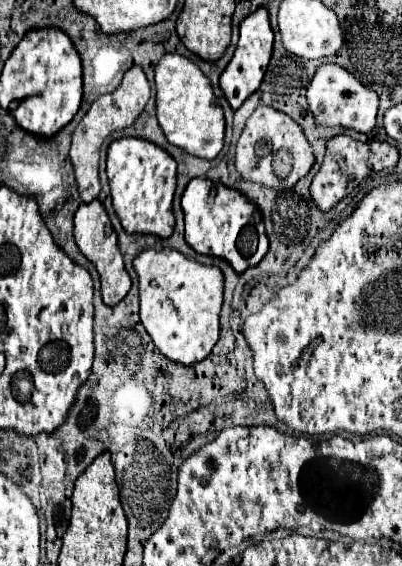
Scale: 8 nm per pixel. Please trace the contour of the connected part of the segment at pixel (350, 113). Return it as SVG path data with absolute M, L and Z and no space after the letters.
M325 63L317 69L311 85L307 87L307 101L313 115L319 119L321 125L329 127L345 127L359 133L369 133L375 127L377 109L379 109L379 95L357 81L347 69L335 63Z

